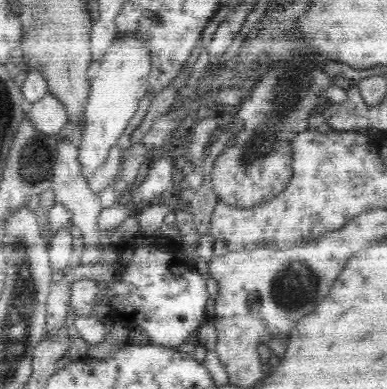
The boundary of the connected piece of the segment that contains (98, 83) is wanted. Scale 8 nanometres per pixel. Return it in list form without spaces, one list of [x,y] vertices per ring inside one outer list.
[[[116,34],[116,38],[112,40],[110,48],[106,50],[106,54],[102,56],[102,61],[92,71],[91,88],[83,113],[83,120],[85,121],[82,127],[81,142],[77,146],[78,160],[81,166],[81,175],[88,181],[88,178],[106,162],[110,150],[116,146],[118,138],[122,136],[126,126],[130,124],[132,116],[138,110],[138,102],[144,98],[146,90],[148,90],[150,67],[149,48],[143,40],[137,40],[135,34]]]

